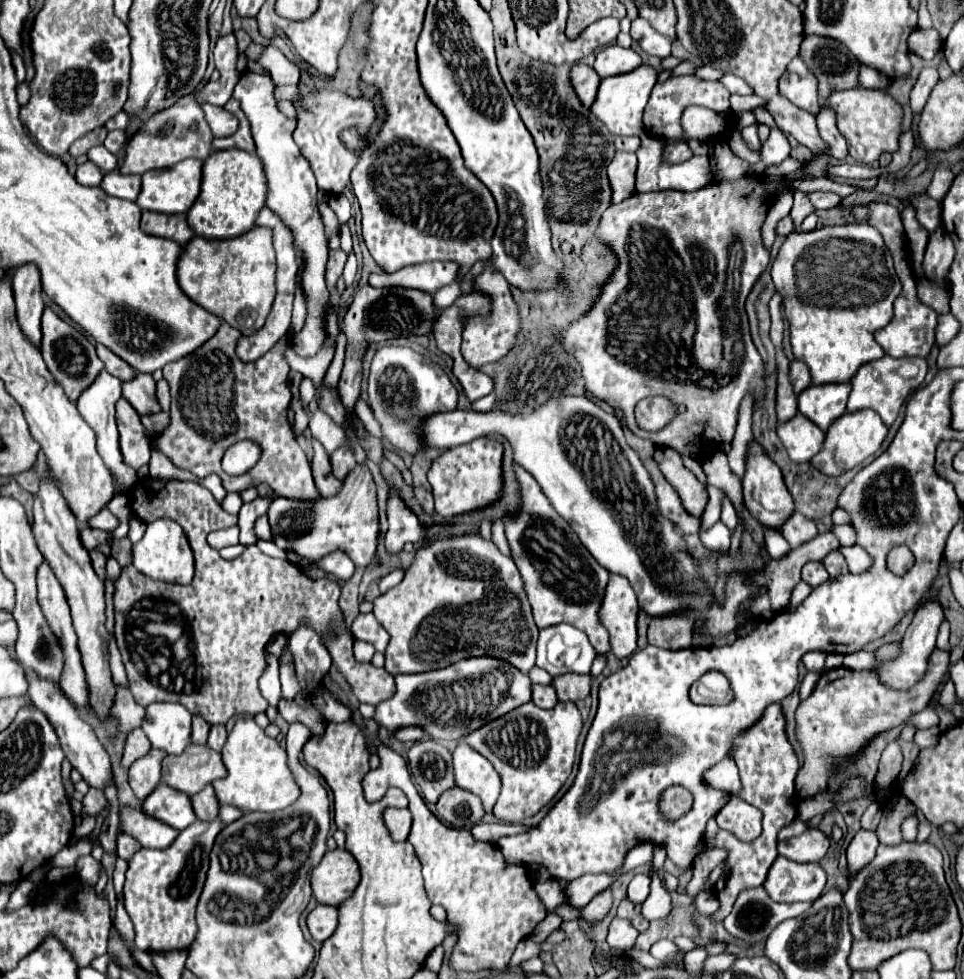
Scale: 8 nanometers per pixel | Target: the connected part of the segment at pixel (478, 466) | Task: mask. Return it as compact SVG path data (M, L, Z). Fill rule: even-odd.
M478 437L466 445L444 451L434 459L428 471L428 483L432 485L436 513L450 521L456 515L486 509L502 497L502 455L504 445L492 437Z

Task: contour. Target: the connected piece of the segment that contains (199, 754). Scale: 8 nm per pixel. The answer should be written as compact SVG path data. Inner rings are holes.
M188 745L182 755L168 755L162 761L162 779L186 795L194 795L222 777L226 777L222 757L208 745Z

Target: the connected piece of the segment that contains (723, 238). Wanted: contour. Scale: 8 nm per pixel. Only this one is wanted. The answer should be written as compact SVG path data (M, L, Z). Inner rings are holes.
M716 139L708 145L712 175L722 181L710 181L692 193L634 193L632 197L612 205L606 211L602 217L602 227L598 227L598 239L616 251L620 265L604 285L592 311L572 323L570 329L562 331L560 335L566 351L578 359L586 379L586 389L596 399L608 403L614 409L620 409L624 413L626 425L630 431L634 431L634 435L650 439L656 447L670 447L690 459L708 453L708 449L714 445L732 441L740 403L746 393L752 393L754 407L766 397L764 361L752 343L744 301L760 273L770 263L770 249L764 247L760 235L770 207L768 193L764 189L762 177L746 175L750 165L736 157L726 141ZM654 393L666 393L664 397L672 399L674 403L684 403L688 409L688 413L680 415L680 419L674 419L658 433L642 431L634 421L634 405L638 399L650 397Z

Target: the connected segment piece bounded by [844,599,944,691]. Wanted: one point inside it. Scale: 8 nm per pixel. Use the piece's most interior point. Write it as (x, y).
(903, 672)

